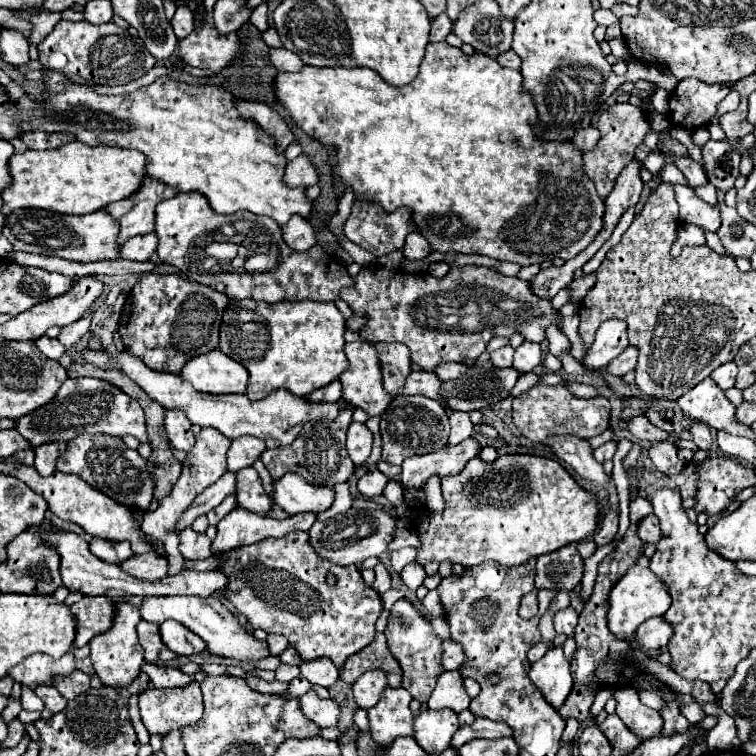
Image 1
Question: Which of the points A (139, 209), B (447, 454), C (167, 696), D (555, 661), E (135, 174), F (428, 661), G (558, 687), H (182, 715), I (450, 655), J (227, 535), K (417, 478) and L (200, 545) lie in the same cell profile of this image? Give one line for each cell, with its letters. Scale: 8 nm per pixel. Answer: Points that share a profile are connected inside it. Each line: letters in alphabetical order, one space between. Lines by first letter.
A
B K
C H
D G
E
F
I
J
L

